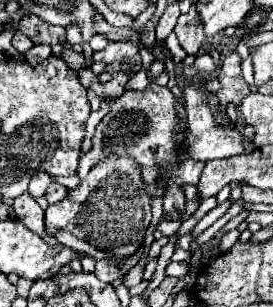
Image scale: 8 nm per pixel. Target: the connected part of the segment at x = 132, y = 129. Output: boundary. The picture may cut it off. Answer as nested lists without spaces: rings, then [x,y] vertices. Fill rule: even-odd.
[[[150,83],[144,91],[126,91],[122,97],[112,101],[110,113],[98,123],[94,139],[92,139],[94,143],[92,149],[80,159],[78,177],[84,177],[88,169],[92,169],[92,165],[96,165],[100,157],[104,157],[104,153],[120,153],[120,155],[136,157],[136,161],[140,161],[142,173],[144,173],[144,185],[150,197],[154,197],[154,191],[156,191],[156,183],[154,183],[156,175],[162,175],[166,185],[170,183],[176,183],[180,187],[186,183],[196,185],[204,169],[204,163],[192,161],[186,155],[186,151],[182,151],[182,155],[176,153],[174,141],[172,141],[176,135],[174,129],[186,135],[186,121],[178,123],[178,117],[174,111],[174,95],[170,93],[168,87]],[[168,157],[184,157],[184,159],[168,161]]]

